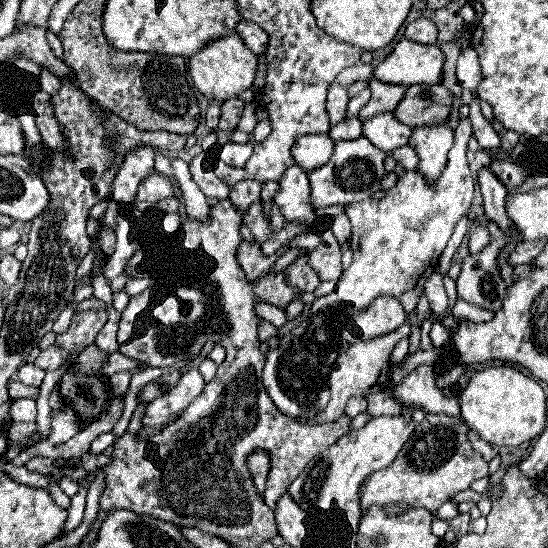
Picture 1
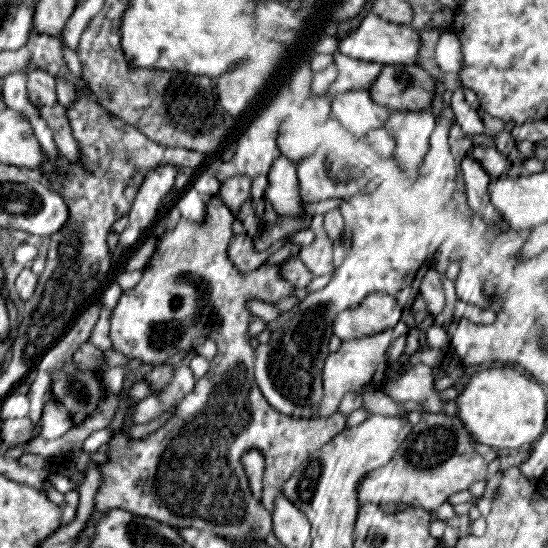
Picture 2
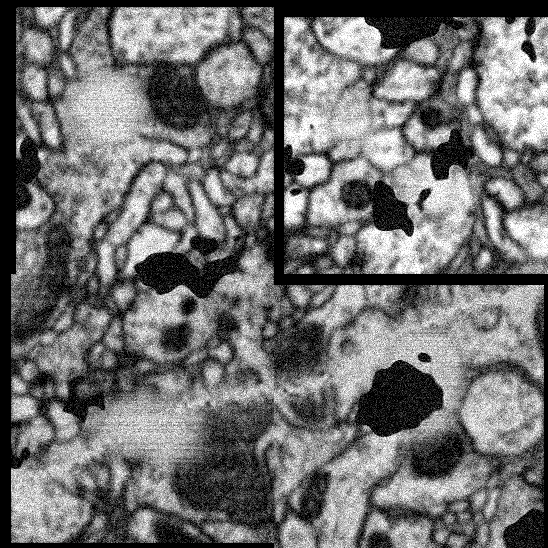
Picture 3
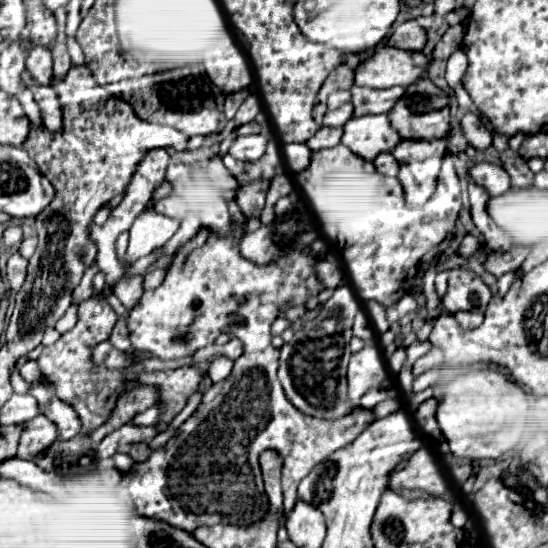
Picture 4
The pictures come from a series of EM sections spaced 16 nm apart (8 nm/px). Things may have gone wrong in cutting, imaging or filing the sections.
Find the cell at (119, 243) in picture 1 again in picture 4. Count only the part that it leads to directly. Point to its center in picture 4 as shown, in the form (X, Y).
(151, 230)

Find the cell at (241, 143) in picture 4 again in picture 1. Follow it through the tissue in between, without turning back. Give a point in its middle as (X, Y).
(237, 155)

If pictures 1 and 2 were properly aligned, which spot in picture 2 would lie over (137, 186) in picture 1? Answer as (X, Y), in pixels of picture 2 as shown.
(156, 201)

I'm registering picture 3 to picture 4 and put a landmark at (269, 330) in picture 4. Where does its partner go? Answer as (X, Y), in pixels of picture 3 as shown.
(260, 334)

